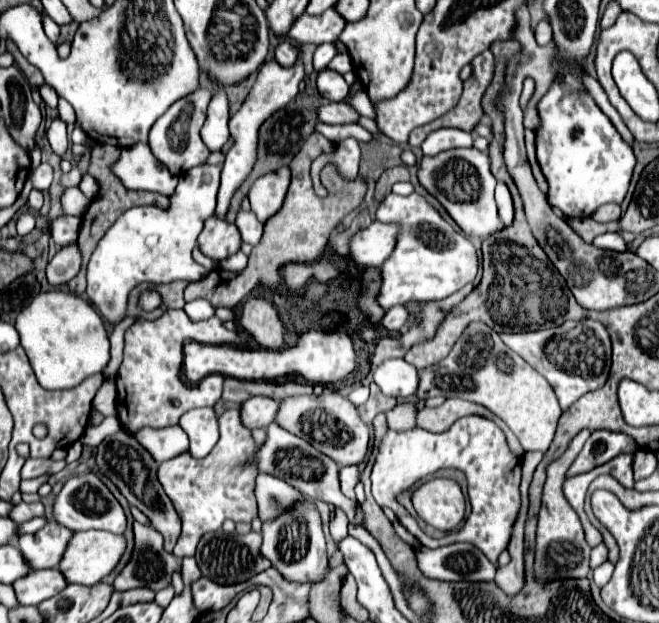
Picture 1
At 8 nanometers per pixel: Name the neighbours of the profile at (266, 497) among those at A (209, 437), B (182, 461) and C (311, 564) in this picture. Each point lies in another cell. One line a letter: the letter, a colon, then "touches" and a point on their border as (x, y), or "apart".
A: apart
B: touches (254, 494)
C: touches (284, 511)

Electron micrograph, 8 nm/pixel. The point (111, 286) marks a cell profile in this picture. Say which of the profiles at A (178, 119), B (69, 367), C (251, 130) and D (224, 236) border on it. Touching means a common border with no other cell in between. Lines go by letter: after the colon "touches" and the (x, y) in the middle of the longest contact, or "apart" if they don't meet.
A: touches (192, 168)
B: touches (94, 307)
C: touches (218, 188)
D: touches (201, 229)

